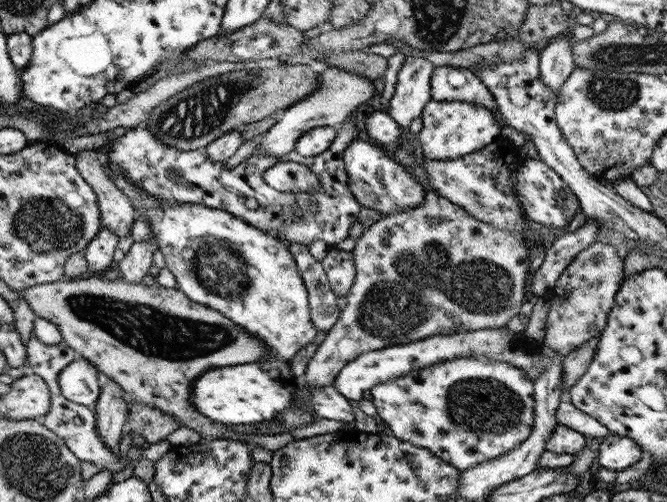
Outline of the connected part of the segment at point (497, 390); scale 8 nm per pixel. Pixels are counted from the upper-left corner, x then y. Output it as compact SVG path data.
M454 358L370 388L377 417L401 442L427 449L462 471L519 446L533 424L533 381L506 362Z

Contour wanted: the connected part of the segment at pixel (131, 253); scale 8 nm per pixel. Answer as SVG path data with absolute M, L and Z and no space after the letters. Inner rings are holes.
M149 233L147 238L140 242L133 242L127 253L118 262L119 280L129 282L129 284L139 284L143 282L146 274L153 272L152 254L158 250L156 236Z

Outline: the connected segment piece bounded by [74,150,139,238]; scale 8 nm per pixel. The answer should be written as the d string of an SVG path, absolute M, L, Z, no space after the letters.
M83 150L74 155L74 167L79 176L91 187L95 193L98 209L100 212L100 226L108 228L115 233L117 238L130 235L131 223L139 218L138 212L134 209L131 201L115 186L115 183L108 177L108 172L102 167L96 150Z

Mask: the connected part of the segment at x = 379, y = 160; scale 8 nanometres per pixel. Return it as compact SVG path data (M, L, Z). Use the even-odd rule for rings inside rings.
M351 140L343 150L342 159L346 172L346 183L350 193L363 208L380 212L381 217L403 212L419 204L426 191L403 166L395 162L387 148L376 148L361 142Z

